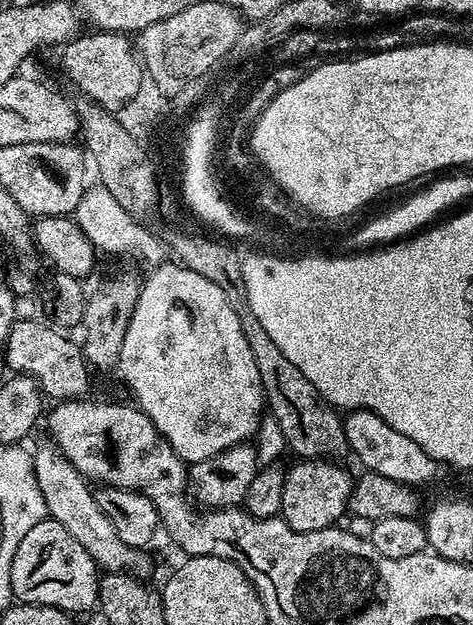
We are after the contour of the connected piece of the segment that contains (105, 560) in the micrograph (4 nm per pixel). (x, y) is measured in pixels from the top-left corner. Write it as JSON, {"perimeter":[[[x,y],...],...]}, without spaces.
{"perimeter":[[[54,444],[46,445],[34,448],[33,455],[37,483],[41,488],[41,495],[44,496],[45,508],[50,518],[61,524],[61,528],[65,528],[65,532],[69,532],[69,536],[73,536],[73,540],[77,540],[77,544],[81,544],[81,548],[89,552],[100,571],[132,574],[135,578],[146,579],[147,573],[151,570],[148,551],[125,544],[125,540],[117,536],[117,528],[113,528],[109,516],[101,512],[101,504],[97,504],[92,487],[87,487],[90,486],[88,479],[79,474],[77,468],[73,468],[73,464],[69,464],[69,460]]]}

